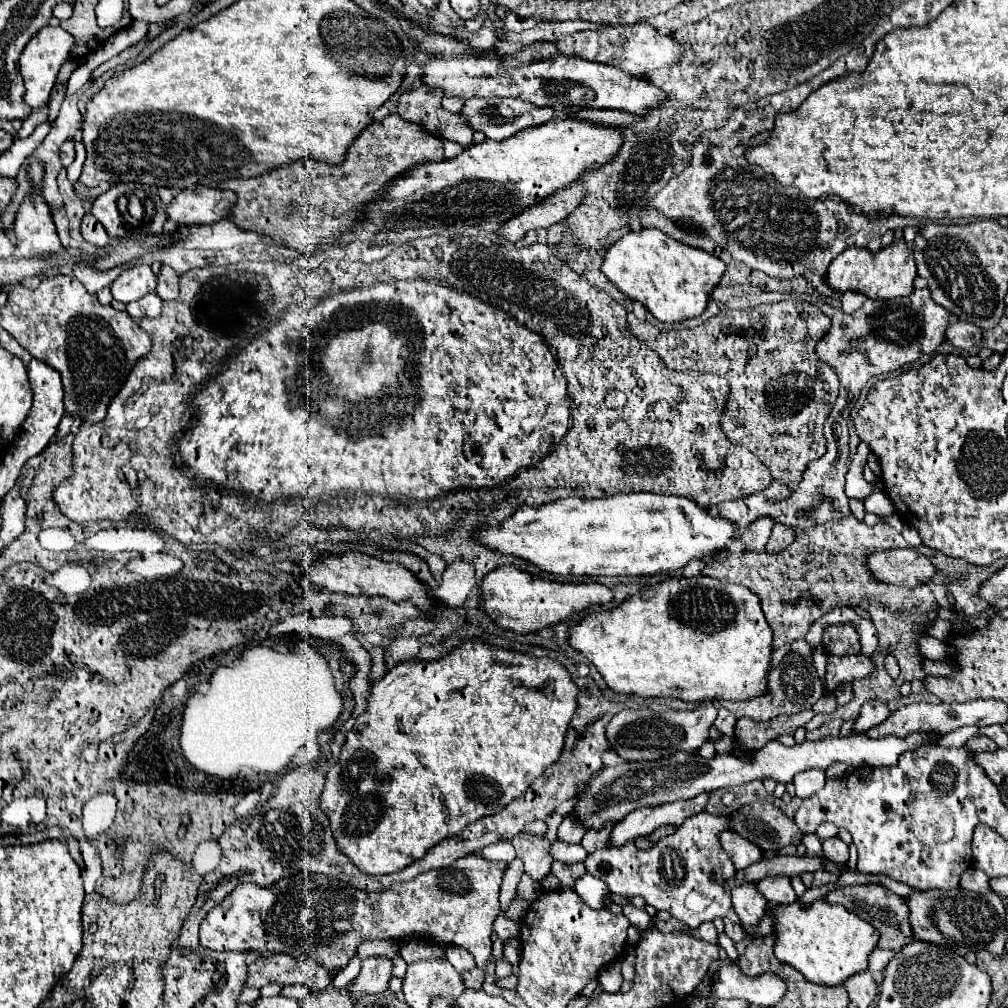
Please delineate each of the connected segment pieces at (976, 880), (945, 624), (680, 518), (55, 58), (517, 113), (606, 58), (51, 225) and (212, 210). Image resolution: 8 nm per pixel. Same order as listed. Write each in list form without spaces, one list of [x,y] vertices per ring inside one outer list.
[[[969,868],[969,870],[961,876],[961,888],[963,888],[963,890],[977,892],[977,894],[985,894],[985,892],[991,890],[987,882],[989,882],[989,878],[987,878],[981,870],[977,870],[977,868]]]
[[[937,620],[935,626],[929,630],[929,634],[935,636],[935,638],[945,638],[945,636],[949,636],[949,630],[951,630],[949,620]]]
[[[651,492],[617,494],[597,500],[569,496],[565,500],[543,504],[539,508],[521,506],[499,528],[491,528],[487,524],[483,530],[479,530],[477,538],[493,550],[519,556],[551,574],[647,576],[659,572],[673,572],[687,566],[691,560],[703,560],[725,552],[735,540],[735,522],[721,516],[713,516],[707,508],[701,508],[691,498],[681,496],[661,496]]]
[[[45,26],[41,28],[31,42],[25,46],[21,58],[19,58],[19,70],[25,78],[25,104],[33,110],[45,108],[47,100],[49,100],[49,92],[57,82],[57,74],[61,70],[61,66],[69,60],[69,52],[75,44],[75,38],[65,32],[63,28],[53,28],[53,26]]]
[[[473,98],[465,102],[459,114],[471,130],[483,132],[489,140],[505,140],[523,128],[539,126],[553,118],[553,110],[517,98],[499,98],[499,112],[493,102]]]
[[[637,22],[633,26],[603,26],[601,30],[585,30],[585,32],[577,32],[573,40],[575,40],[577,56],[619,66],[637,78],[643,78],[647,72],[655,68],[673,66],[683,52],[681,46],[671,36],[659,34],[647,22]]]
[[[29,194],[15,216],[13,234],[17,242],[15,258],[39,258],[61,250],[55,222],[45,198],[41,194]]]
[[[193,186],[181,190],[167,206],[167,214],[177,224],[213,224],[231,216],[237,196],[231,190]]]

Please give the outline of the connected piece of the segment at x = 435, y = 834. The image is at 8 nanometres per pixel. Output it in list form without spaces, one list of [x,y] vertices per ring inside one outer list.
[[[465,642],[441,660],[411,660],[407,664],[397,664],[395,668],[391,668],[385,674],[383,680],[379,680],[371,686],[371,696],[369,696],[367,708],[357,718],[353,730],[347,734],[347,740],[341,748],[339,764],[327,772],[325,790],[321,794],[319,806],[321,806],[321,810],[325,810],[325,816],[329,818],[329,824],[333,830],[333,840],[337,842],[337,848],[363,874],[369,874],[369,876],[393,874],[393,872],[403,870],[411,862],[423,858],[427,854],[427,850],[431,846],[435,846],[437,842],[457,836],[467,824],[499,812],[511,800],[521,796],[529,788],[529,784],[545,772],[547,766],[557,762],[557,758],[563,750],[567,726],[577,708],[577,702],[575,702],[577,692],[579,690],[577,690],[575,682],[571,680],[571,674],[559,662],[555,662],[551,658],[531,658],[531,656],[495,648],[495,646],[489,646],[483,642]]]

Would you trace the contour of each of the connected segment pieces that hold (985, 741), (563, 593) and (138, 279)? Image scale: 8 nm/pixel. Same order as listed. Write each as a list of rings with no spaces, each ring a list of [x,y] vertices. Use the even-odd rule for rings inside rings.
[[[979,734],[979,736],[975,736],[975,738],[971,738],[971,740],[967,742],[967,748],[973,750],[973,752],[993,752],[993,750],[997,750],[999,746],[997,746],[991,738],[985,738],[983,734]]]
[[[499,566],[497,570],[489,572],[481,582],[481,596],[483,596],[483,610],[487,616],[503,630],[511,630],[517,634],[537,632],[547,628],[559,620],[565,620],[573,612],[579,612],[593,604],[607,604],[613,600],[611,588],[595,582],[581,582],[581,584],[567,584],[547,580],[517,566]]]
[[[141,264],[141,266],[133,266],[133,268],[121,272],[121,276],[111,284],[111,292],[113,292],[115,300],[129,304],[129,302],[139,300],[145,294],[153,292],[155,284],[157,284],[157,278],[151,272],[151,268]]]

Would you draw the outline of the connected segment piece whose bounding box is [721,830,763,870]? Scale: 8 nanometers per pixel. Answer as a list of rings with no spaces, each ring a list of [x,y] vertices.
[[[725,830],[721,834],[721,846],[737,870],[743,870],[745,866],[751,866],[753,862],[759,862],[763,858],[761,848],[757,848],[755,844],[751,844],[749,840],[741,838],[731,830]]]

